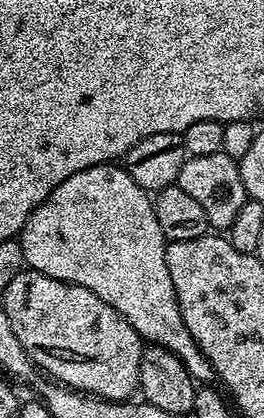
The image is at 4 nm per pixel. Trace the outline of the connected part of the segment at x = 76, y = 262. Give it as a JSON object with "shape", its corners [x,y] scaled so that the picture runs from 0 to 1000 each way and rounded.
{"shape":[[[470,395],[348,397],[314,411],[284,411],[284,421],[254,421],[254,431],[239,431],[239,440],[223,440],[223,450],[208,450],[193,469],[178,469],[178,478],[163,478],[163,488],[117,507],[102,536],[80,550],[72,577],[106,644],[140,646],[163,660],[193,660],[208,670],[311,684],[330,689],[330,699],[360,699],[390,727],[420,727],[436,746],[489,768],[496,785],[511,785],[538,813],[633,833],[678,852],[678,861],[693,861],[693,880],[708,880],[735,916],[792,919],[811,911],[814,897],[784,852],[769,852],[723,794],[708,794],[708,775],[693,775],[678,718],[648,679],[648,651],[633,651],[633,581],[617,545],[602,545],[602,526],[587,517],[580,474],[568,457],[527,450],[527,440],[496,431]]]}

